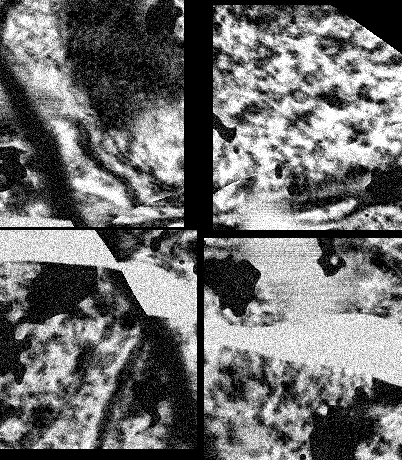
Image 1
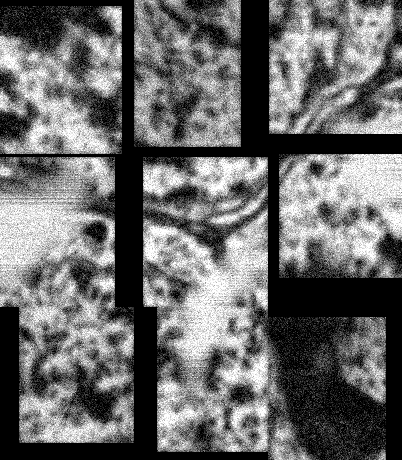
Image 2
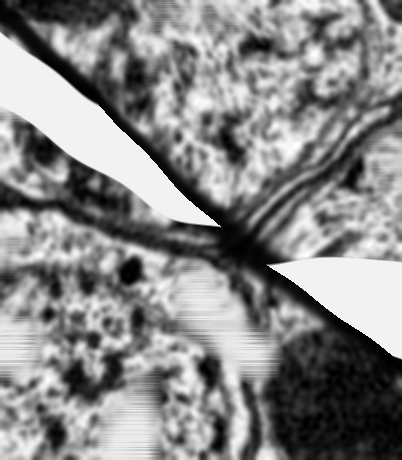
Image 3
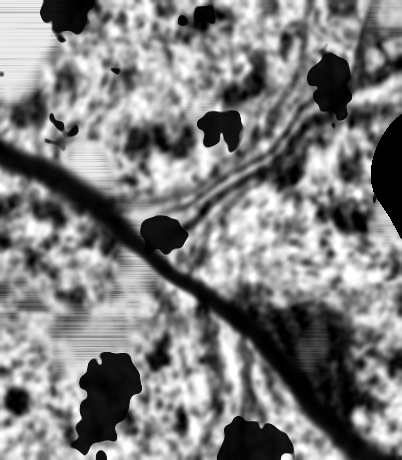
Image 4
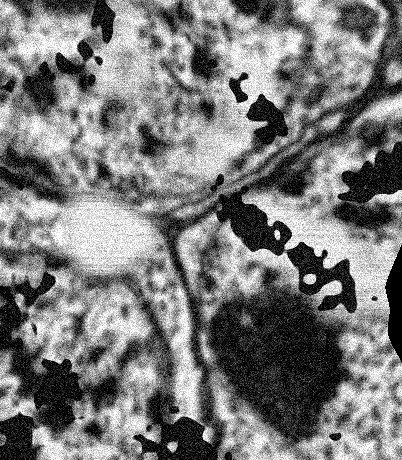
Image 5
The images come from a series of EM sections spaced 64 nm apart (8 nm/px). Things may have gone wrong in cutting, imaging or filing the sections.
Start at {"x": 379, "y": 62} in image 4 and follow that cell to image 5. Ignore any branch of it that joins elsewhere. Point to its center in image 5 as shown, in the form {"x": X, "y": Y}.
{"x": 395, "y": 72}

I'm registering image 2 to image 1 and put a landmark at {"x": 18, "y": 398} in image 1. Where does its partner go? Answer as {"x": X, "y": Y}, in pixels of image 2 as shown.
{"x": 31, "y": 303}

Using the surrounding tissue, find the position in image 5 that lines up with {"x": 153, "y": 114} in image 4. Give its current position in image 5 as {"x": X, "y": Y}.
{"x": 168, "y": 127}

